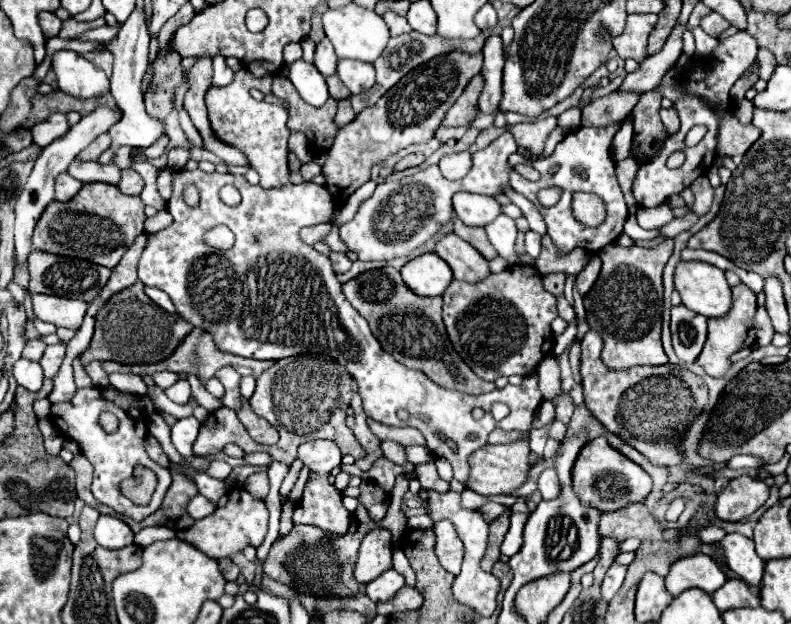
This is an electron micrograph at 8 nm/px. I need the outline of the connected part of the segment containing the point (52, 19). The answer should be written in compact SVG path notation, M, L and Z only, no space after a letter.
M40 13L40 15L38 15L38 19L40 19L40 27L42 27L42 31L44 31L46 39L56 37L56 35L60 33L62 21L60 21L54 13Z

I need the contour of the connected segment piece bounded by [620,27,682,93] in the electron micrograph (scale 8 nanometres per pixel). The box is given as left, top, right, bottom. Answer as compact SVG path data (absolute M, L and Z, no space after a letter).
M674 27L672 37L668 37L662 51L646 57L634 73L628 73L628 77L620 89L640 91L640 93L654 89L660 83L660 79L666 75L666 71L674 67L674 63L678 61L680 55L682 55L682 37L678 35L678 27Z

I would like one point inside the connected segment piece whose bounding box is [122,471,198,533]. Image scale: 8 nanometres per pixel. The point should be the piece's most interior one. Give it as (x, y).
(173, 513)

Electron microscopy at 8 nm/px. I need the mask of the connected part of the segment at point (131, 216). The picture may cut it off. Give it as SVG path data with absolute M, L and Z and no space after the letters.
M84 183L74 199L66 203L52 201L44 209L34 229L32 251L86 259L112 269L134 239L144 231L144 221L144 203L140 197L120 195L116 187L108 183Z

